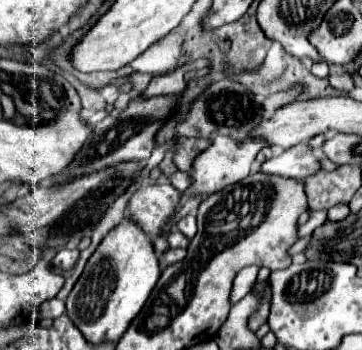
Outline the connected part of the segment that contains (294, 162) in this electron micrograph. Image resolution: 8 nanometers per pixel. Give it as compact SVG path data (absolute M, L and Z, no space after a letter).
M298 143L280 155L262 163L260 171L266 175L282 175L282 177L298 177L304 179L306 175L314 175L314 171L322 169L322 157L314 153L308 143Z

